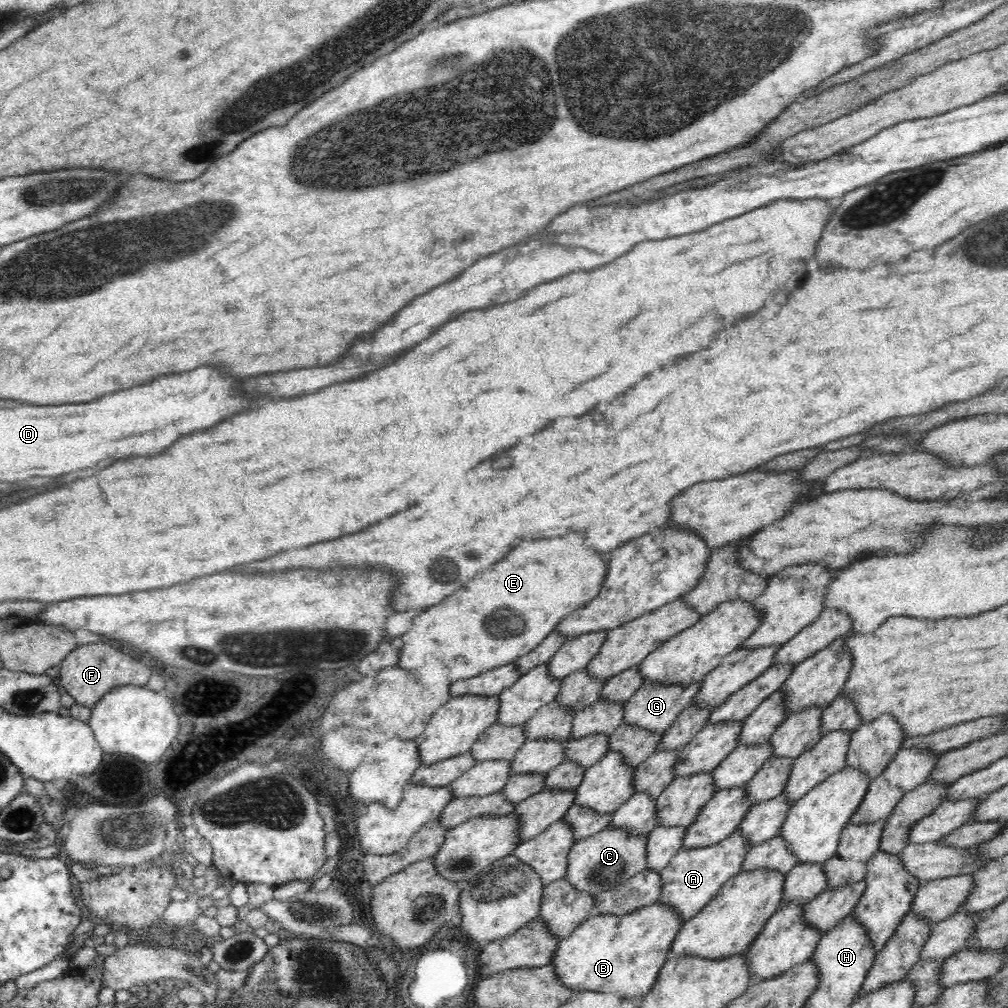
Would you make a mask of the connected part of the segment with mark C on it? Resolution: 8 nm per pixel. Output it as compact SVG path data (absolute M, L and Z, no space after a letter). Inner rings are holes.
M606 827L573 844L564 878L577 889L595 896L605 893L646 869L646 842L646 834L634 833L632 829Z

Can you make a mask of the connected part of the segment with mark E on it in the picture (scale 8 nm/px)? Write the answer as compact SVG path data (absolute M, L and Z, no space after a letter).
M570 534L560 538L542 538L542 540L526 540L526 544L518 544L498 564L492 564L486 572L480 572L470 584L442 600L442 606L430 606L424 614L416 616L412 628L400 636L402 654L398 656L397 666L403 669L418 668L426 660L426 654L436 656L450 668L450 682L464 680L478 673L516 662L517 658L532 652L558 624L566 619L574 610L582 607L598 596L602 584L605 583L609 565L604 556L588 546L584 546L586 534Z

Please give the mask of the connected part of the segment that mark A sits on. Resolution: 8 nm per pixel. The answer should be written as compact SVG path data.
M736 830L724 840L695 849L680 849L660 871L662 892L660 902L672 906L684 919L696 916L721 890L723 884L742 871L742 862L750 852L752 841Z

